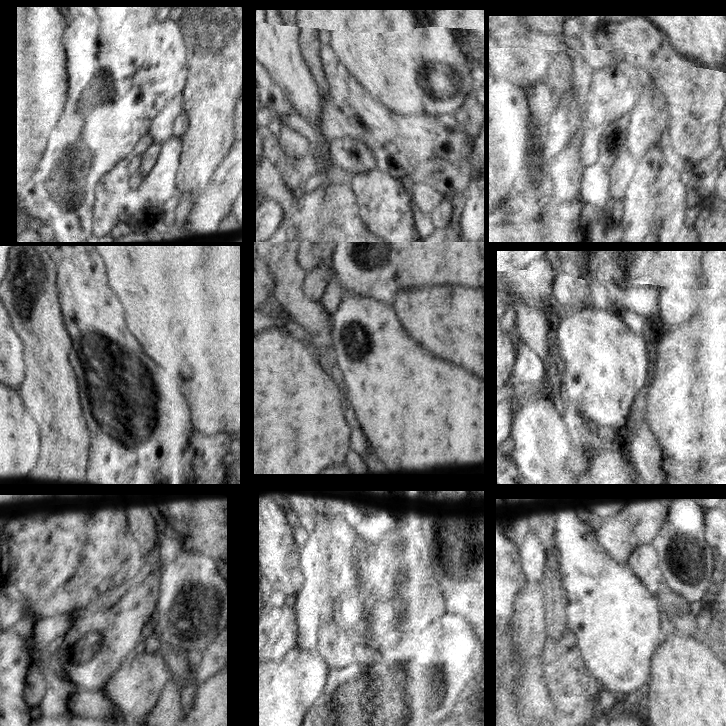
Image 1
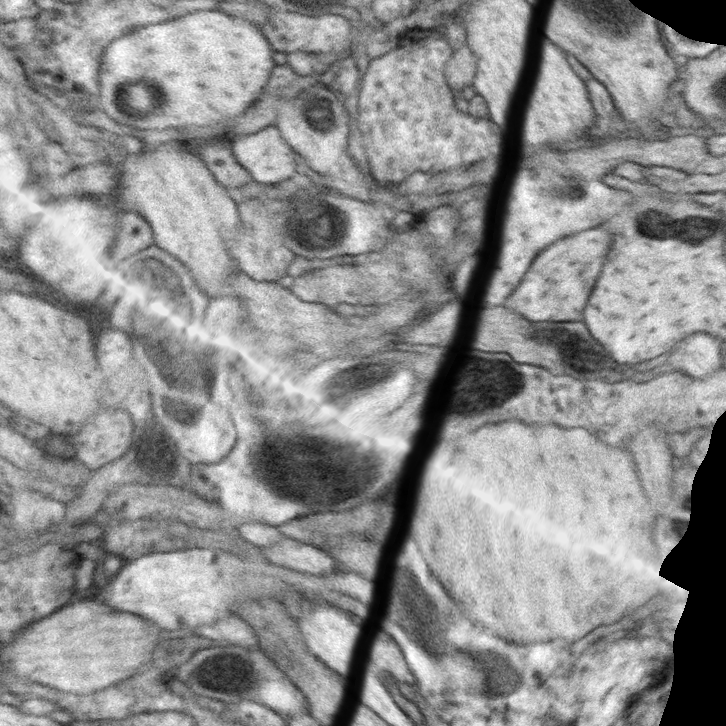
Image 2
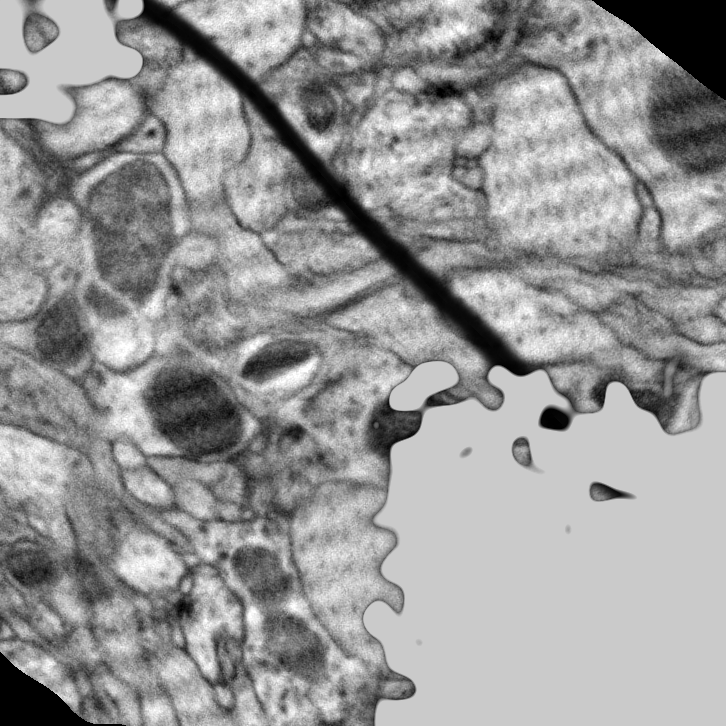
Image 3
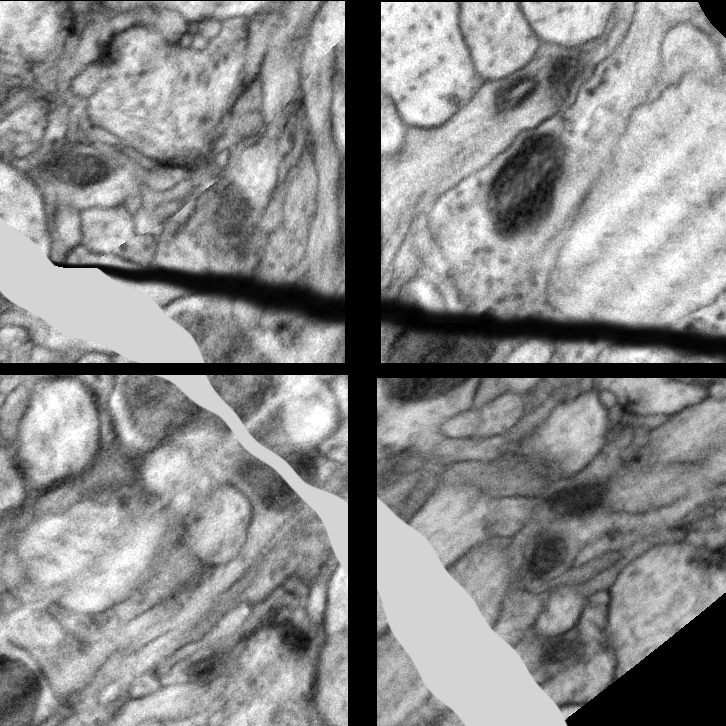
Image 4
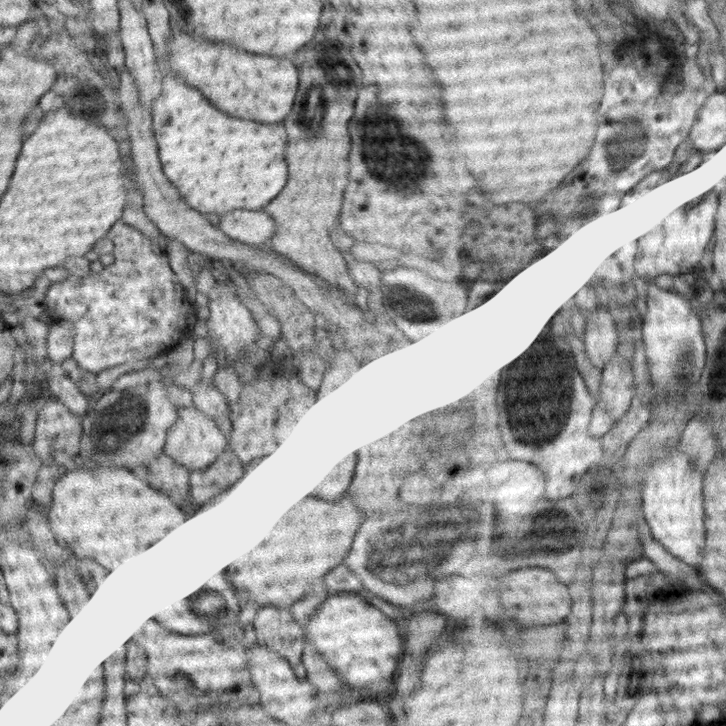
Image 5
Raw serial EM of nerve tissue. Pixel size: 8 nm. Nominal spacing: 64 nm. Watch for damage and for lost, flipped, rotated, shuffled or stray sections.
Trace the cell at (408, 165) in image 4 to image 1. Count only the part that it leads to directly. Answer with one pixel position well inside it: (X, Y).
(30, 296)

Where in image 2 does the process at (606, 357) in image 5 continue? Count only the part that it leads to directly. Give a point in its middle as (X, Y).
(368, 562)

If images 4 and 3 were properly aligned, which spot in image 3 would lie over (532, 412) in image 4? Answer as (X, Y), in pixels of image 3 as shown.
(154, 513)

